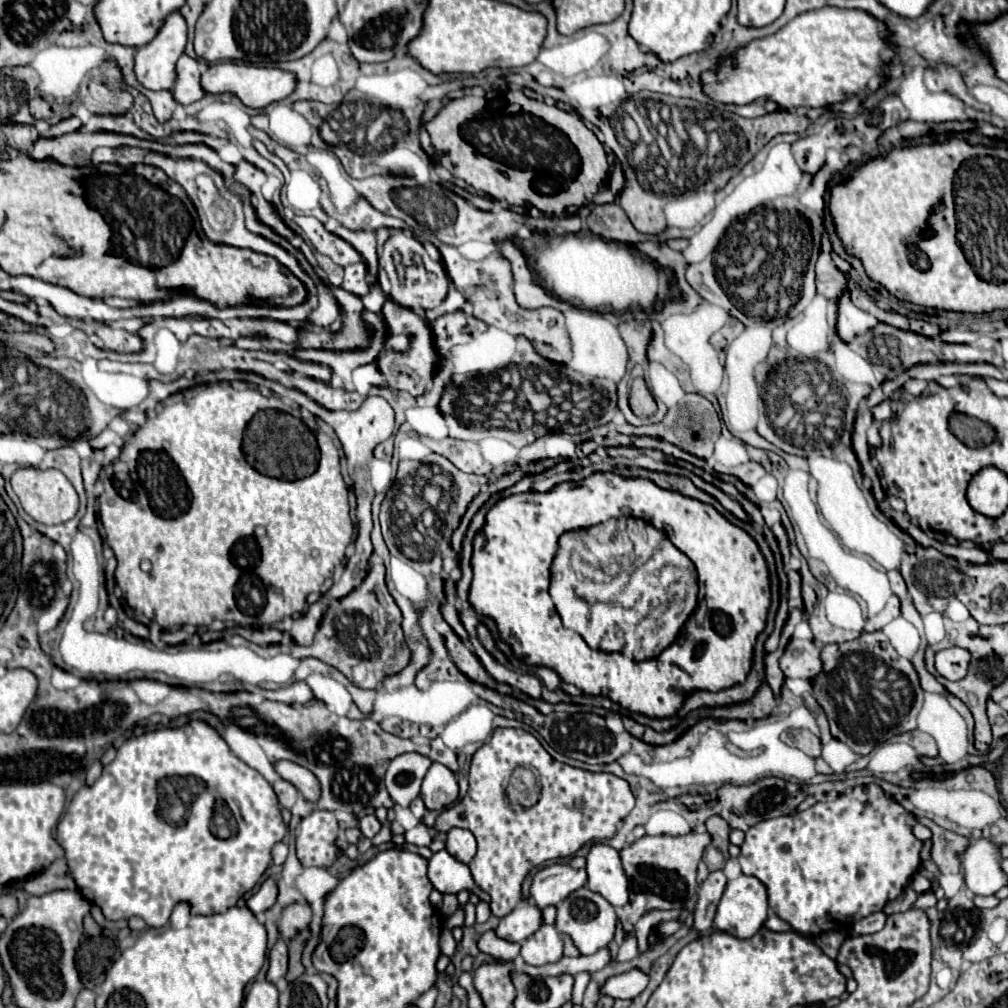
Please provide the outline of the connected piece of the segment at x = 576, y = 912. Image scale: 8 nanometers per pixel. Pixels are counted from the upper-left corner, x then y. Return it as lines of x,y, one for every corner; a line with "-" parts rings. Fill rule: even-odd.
580,888
558,904
556,928
558,932
568,934
582,954
594,954
596,950
608,946
608,942
614,938
616,922
618,922
618,916
614,906
610,906
610,902
606,902
600,894
592,892
590,888

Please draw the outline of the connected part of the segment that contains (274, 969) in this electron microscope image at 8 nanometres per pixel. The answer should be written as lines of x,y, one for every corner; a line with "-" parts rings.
278,940
274,944
274,948
270,950
268,954
268,960
270,960
270,968
268,968
268,982
276,982
278,978
286,976
286,970
288,970
288,948
282,940

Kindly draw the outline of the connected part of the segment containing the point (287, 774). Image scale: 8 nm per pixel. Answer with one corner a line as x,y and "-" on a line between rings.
288,760
276,762
274,768
284,780
292,782
302,792
306,802
316,802
316,798
320,798
320,782
308,768
302,768
302,766
288,762

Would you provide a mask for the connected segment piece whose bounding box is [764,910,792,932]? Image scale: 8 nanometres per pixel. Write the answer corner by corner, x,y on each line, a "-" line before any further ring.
772,910
768,912
768,920
766,920
766,924
764,924
768,930
772,930
772,932
786,932
786,930
792,930
792,926
788,926
788,922
784,922
778,914
774,914

